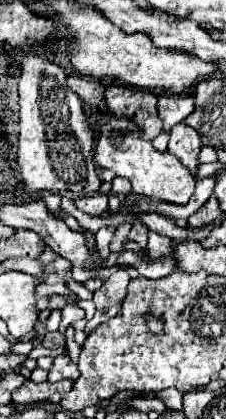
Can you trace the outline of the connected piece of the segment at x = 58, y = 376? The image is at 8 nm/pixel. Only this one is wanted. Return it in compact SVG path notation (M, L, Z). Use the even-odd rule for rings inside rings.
M67 355L55 357L53 367L51 367L51 371L49 371L49 381L51 381L51 383L57 383L57 381L61 381L61 379L71 379L71 381L75 381L77 377L79 377L79 369L77 369L77 365L75 365Z

